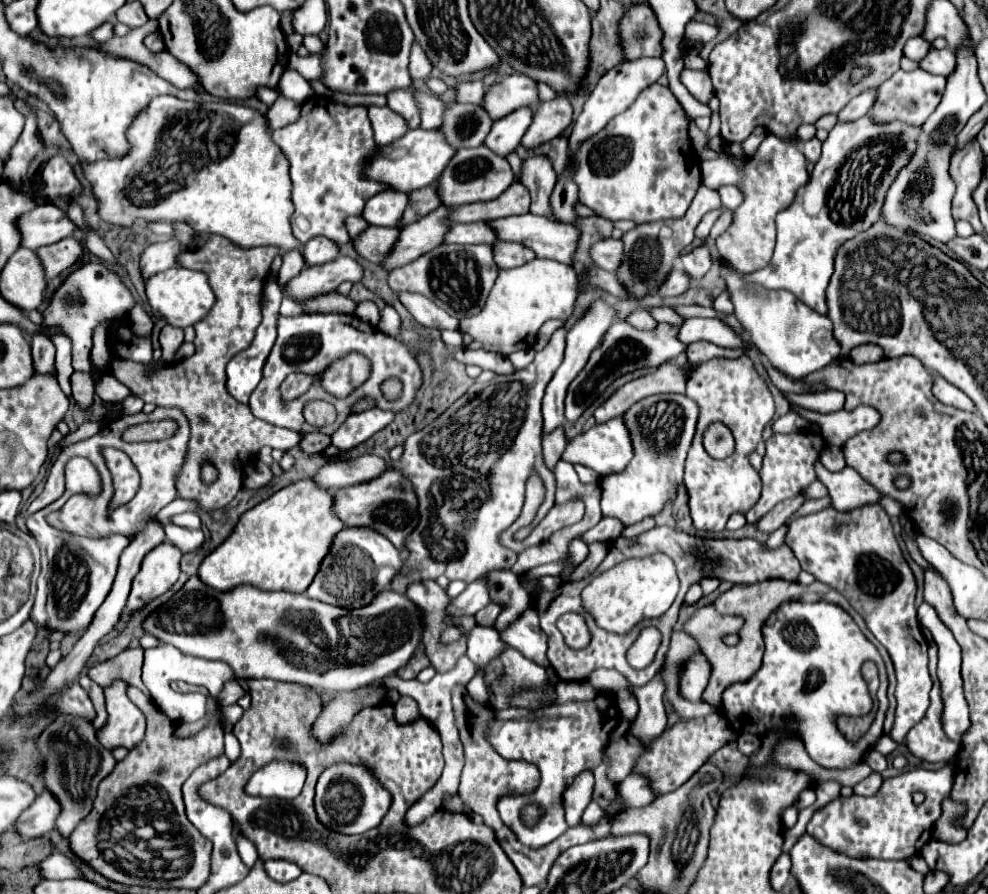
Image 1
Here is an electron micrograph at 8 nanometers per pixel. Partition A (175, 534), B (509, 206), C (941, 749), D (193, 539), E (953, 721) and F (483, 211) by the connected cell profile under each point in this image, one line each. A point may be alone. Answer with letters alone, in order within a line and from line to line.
A D
B F
C
E

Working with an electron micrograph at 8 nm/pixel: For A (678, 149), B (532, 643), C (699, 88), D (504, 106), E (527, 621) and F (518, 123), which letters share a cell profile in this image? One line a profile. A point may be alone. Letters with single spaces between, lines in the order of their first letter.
A
B E
C
D
F

